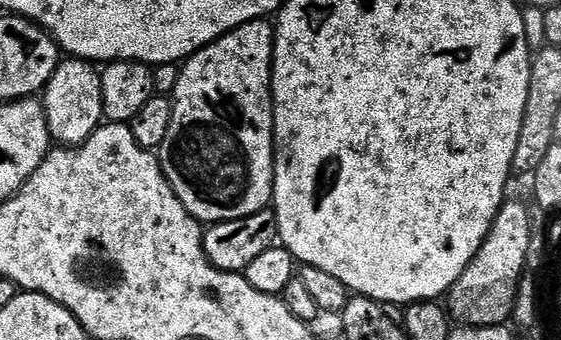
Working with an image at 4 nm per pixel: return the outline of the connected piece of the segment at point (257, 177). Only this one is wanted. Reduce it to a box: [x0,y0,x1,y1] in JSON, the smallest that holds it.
[158,19,276,223]

